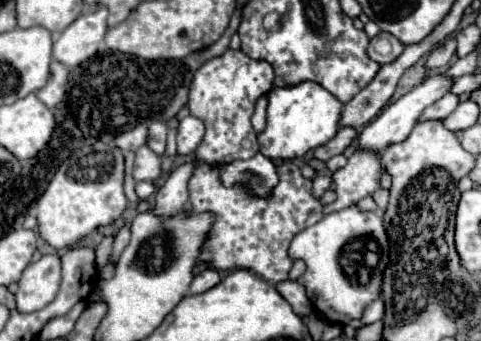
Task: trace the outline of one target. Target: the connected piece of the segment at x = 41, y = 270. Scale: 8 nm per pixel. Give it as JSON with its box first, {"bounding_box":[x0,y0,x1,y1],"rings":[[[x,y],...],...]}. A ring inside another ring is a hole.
{"bounding_box":[17,255,61,313],"rings":[[[43,255],[39,261],[29,263],[19,279],[17,309],[21,313],[33,313],[41,307],[49,305],[61,283],[61,257],[59,255]]]}

